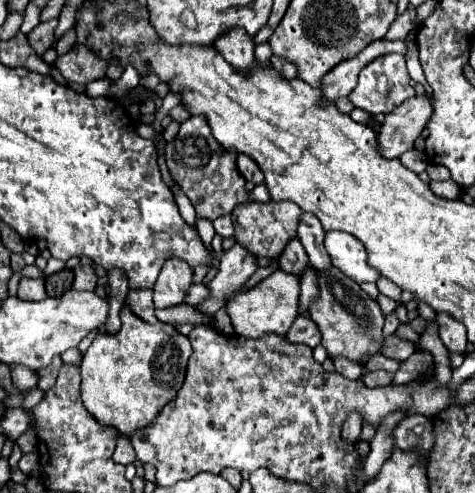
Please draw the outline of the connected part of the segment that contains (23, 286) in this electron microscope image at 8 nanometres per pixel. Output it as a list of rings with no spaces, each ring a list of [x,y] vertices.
[[[22,277],[20,285],[18,285],[18,297],[26,299],[26,301],[42,301],[42,299],[46,299],[44,279]]]

